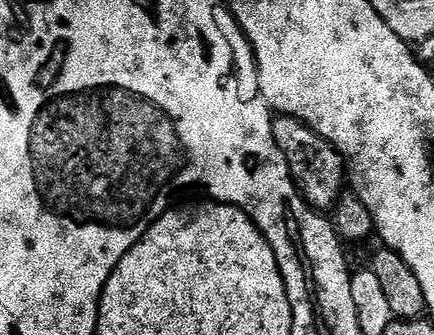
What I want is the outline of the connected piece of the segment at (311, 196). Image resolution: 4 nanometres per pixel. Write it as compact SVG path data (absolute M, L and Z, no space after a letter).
M278 115L273 118L273 123L272 135L276 139L276 147L280 147L302 198L313 209L333 210L348 185L346 158L338 154L336 147L328 143L328 139L316 135L316 131L312 131L312 127L308 127L300 119Z

